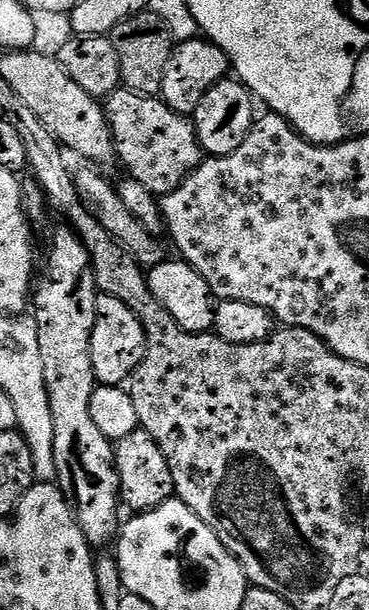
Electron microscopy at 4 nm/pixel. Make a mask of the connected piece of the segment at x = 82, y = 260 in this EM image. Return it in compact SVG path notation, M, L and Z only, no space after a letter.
M66 223L60 225L60 229L55 229L51 233L51 246L47 249L47 270L44 273L42 270L41 276L38 278L37 284L33 289L34 309L36 305L36 309L33 309L33 316L35 318L35 326L37 327L37 343L41 346L41 364L45 367L45 387L49 391L49 407L53 407L53 459L57 459L57 484L63 490L66 497L69 498L71 508L75 510L75 518L85 535L85 539L92 547L107 547L110 546L107 544L110 541L112 544L121 532L121 520L119 521L121 498L119 495L119 472L117 471L117 463L115 462L115 445L103 434L91 410L93 391L97 388L95 372L93 371L93 359L91 358L91 340L93 339L93 327L97 319L97 299L99 298L100 291L95 282L93 263L91 262L89 251L85 247L85 243L81 243L81 239L76 235L75 230L70 225Z

